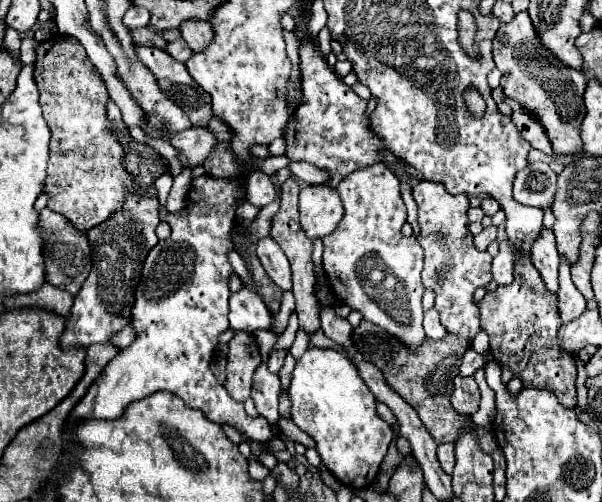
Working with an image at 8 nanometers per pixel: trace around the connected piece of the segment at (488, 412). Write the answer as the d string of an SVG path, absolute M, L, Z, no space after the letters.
M483 369L477 371L473 377L479 386L481 398L479 410L471 418L475 424L491 428L496 415L495 393L488 386Z

